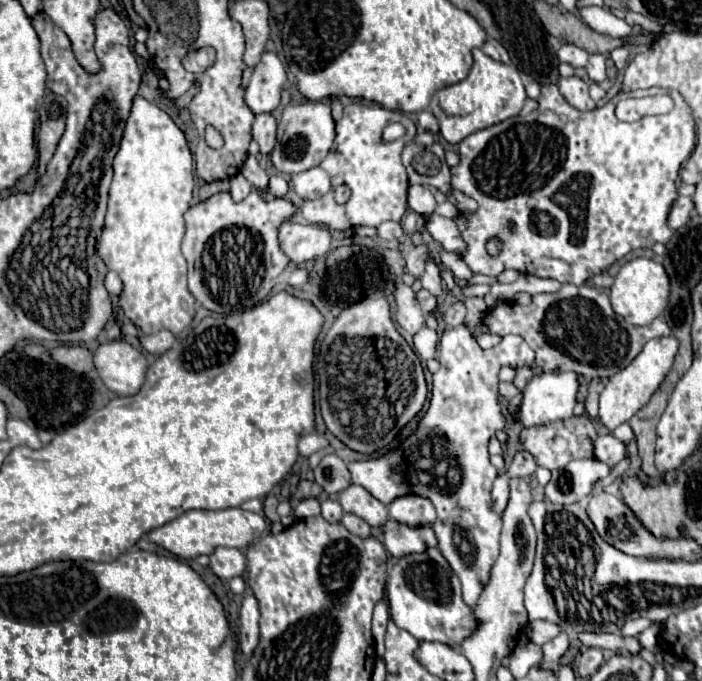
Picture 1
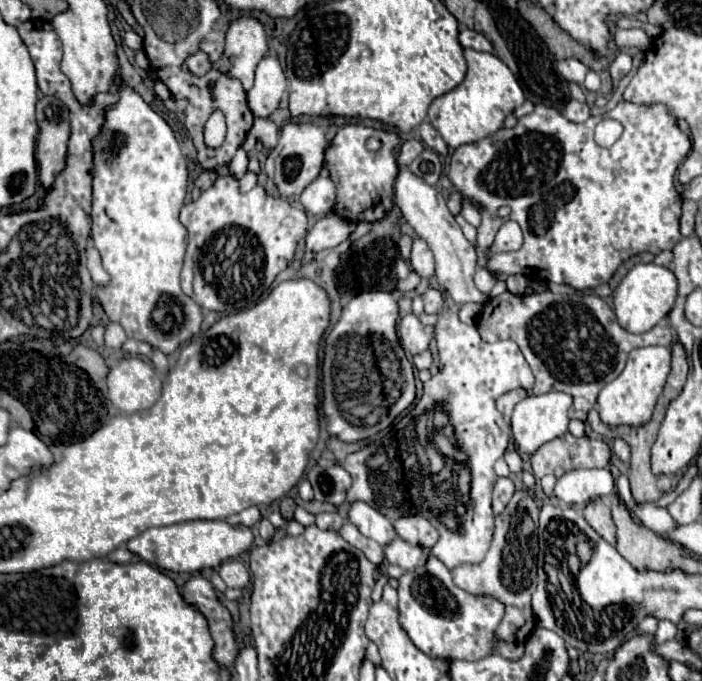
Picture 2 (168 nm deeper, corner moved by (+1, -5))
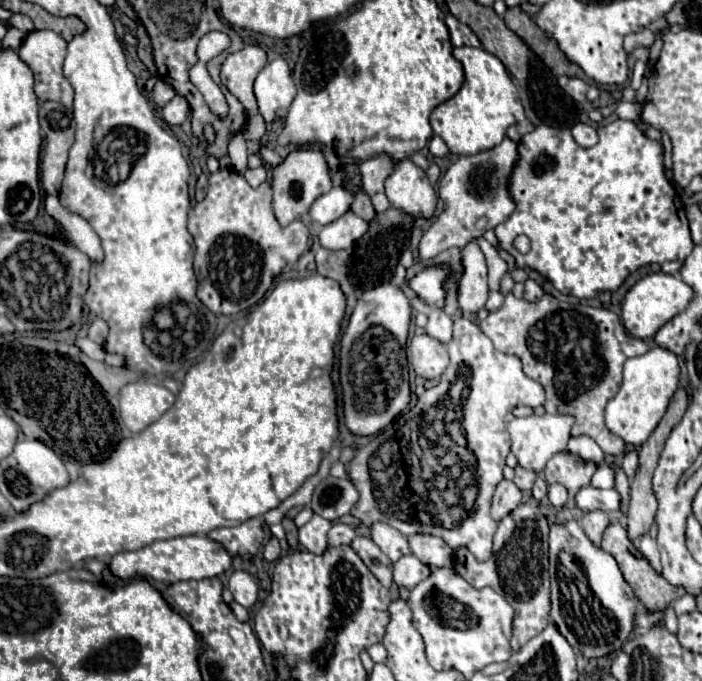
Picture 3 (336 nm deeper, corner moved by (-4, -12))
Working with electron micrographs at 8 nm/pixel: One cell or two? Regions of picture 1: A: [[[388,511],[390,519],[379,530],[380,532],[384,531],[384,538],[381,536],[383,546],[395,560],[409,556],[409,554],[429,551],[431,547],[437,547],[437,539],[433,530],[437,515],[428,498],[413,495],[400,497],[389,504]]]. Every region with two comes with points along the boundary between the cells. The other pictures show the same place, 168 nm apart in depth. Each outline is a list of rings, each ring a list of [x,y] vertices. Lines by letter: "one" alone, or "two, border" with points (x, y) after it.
A: two, border (390, 519), (393, 518), (410, 527), (421, 525), (430, 525), (432, 527)

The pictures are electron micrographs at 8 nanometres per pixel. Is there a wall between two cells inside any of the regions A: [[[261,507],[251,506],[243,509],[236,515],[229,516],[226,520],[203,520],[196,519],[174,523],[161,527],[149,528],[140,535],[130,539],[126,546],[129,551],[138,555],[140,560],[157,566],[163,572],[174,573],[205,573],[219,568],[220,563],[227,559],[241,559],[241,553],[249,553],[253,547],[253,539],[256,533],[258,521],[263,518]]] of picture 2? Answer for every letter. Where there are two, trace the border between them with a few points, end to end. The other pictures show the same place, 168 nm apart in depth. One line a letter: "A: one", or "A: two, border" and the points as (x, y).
A: two, border (226, 521), (232, 524), (245, 524), (254, 529)

